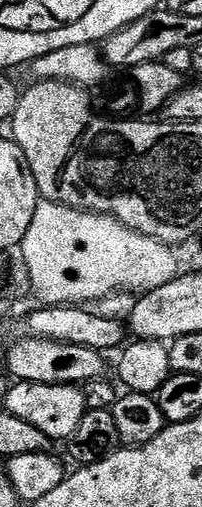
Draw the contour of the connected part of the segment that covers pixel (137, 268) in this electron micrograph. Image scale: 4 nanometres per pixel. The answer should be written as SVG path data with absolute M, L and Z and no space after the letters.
M40 201L33 213L33 221L21 244L26 272L35 275L39 294L43 299L56 300L60 305L91 305L94 299L103 299L114 291L135 291L143 293L150 289L161 289L180 274L176 248L159 239L129 229L112 215L97 215L94 211L81 211L65 203Z

